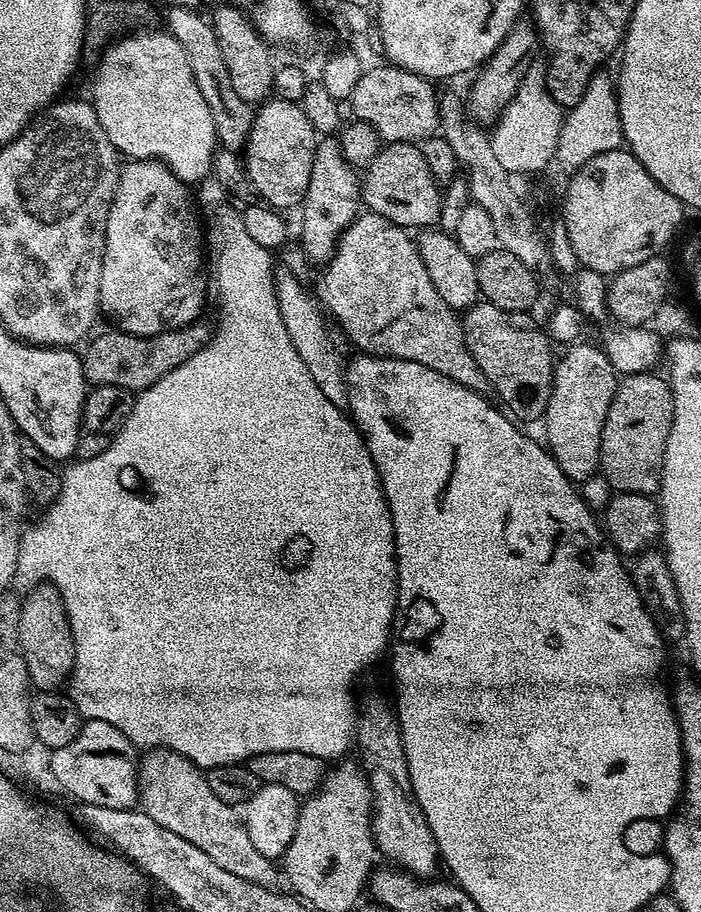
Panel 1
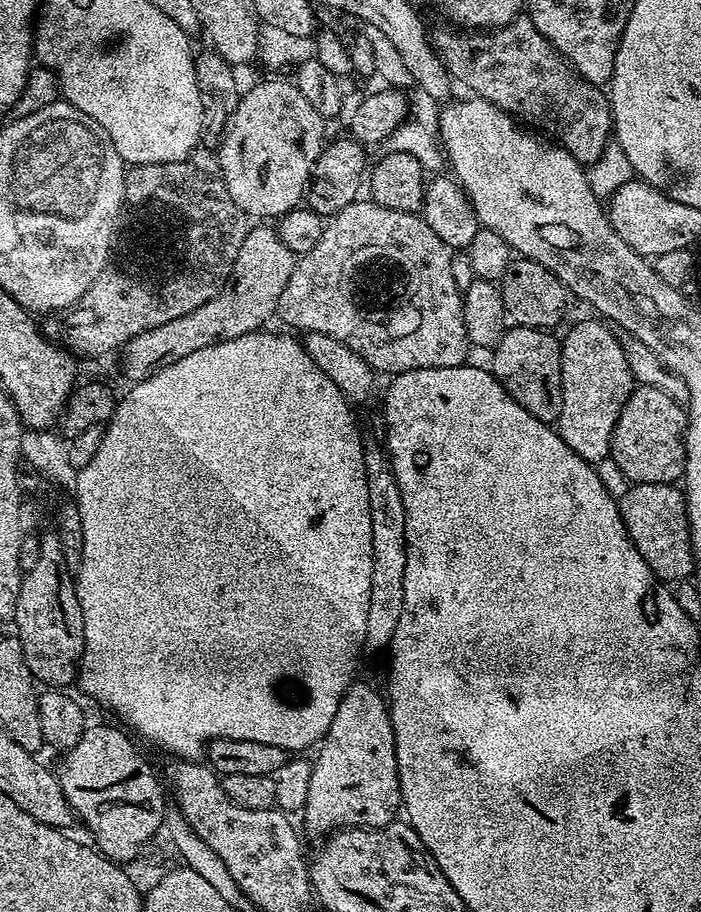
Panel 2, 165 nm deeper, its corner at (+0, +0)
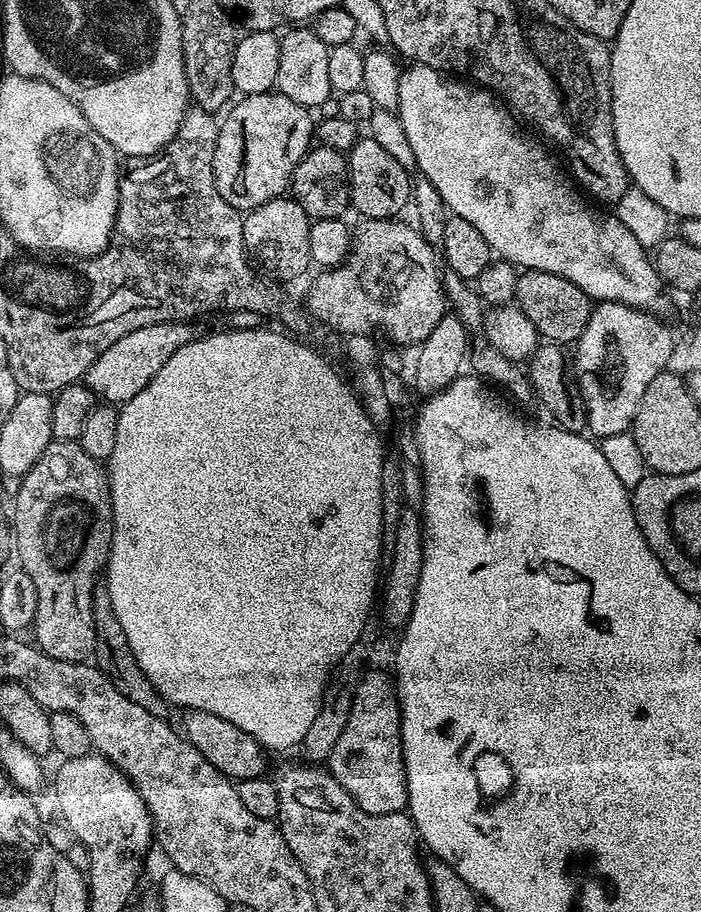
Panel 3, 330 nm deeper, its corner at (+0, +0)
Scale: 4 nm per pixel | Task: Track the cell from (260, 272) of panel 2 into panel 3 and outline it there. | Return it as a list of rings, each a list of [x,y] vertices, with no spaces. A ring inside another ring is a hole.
[[[287,195],[253,208],[244,216],[244,250],[248,259],[273,281],[298,279],[313,263],[310,252],[312,223],[306,210],[302,210],[302,206]]]

